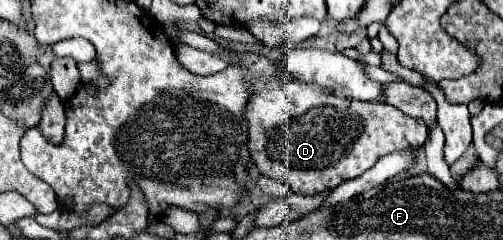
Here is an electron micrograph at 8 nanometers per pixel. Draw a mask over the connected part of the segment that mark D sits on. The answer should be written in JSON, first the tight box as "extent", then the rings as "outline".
{"extent":[237,53,427,197],"outline":[[[243,53],[239,55],[237,63],[245,65],[253,73],[253,77],[257,77],[255,93],[247,107],[251,159],[261,171],[261,175],[285,183],[297,195],[311,197],[327,189],[333,189],[341,181],[359,177],[363,171],[371,169],[375,161],[379,161],[381,157],[395,151],[417,149],[427,139],[427,127],[423,125],[423,121],[415,121],[413,117],[399,113],[399,109],[395,109],[393,105],[387,105],[381,101],[377,103],[347,101],[347,99],[333,97],[331,93],[325,93],[315,85],[303,85],[295,79],[287,81],[287,77],[275,79],[279,77],[275,75],[277,71],[275,63],[257,53]]]}

